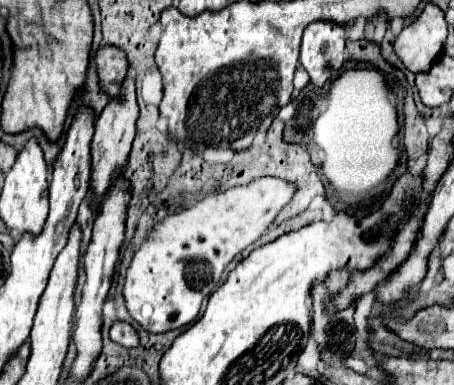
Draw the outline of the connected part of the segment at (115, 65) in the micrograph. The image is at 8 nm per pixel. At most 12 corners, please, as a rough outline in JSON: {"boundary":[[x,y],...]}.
{"boundary":[[104,45],[96,53],[100,85],[120,97],[130,63],[120,47]]}

